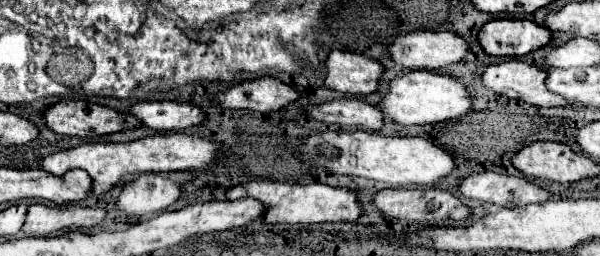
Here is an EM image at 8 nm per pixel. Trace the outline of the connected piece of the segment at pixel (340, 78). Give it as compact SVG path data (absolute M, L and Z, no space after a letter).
M332 51L326 69L326 87L350 95L376 93L378 81L384 77L384 65L378 59L350 51Z

